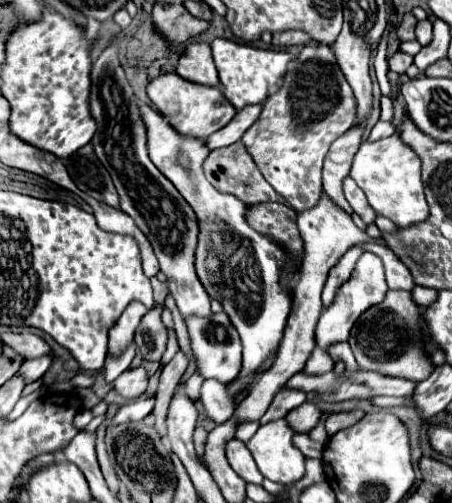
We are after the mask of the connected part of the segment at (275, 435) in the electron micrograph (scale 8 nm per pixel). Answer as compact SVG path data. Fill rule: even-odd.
M285 419L271 421L261 425L257 433L249 439L247 447L263 473L269 481L281 485L293 485L301 479L305 471L305 457L293 445L295 431L287 425Z

